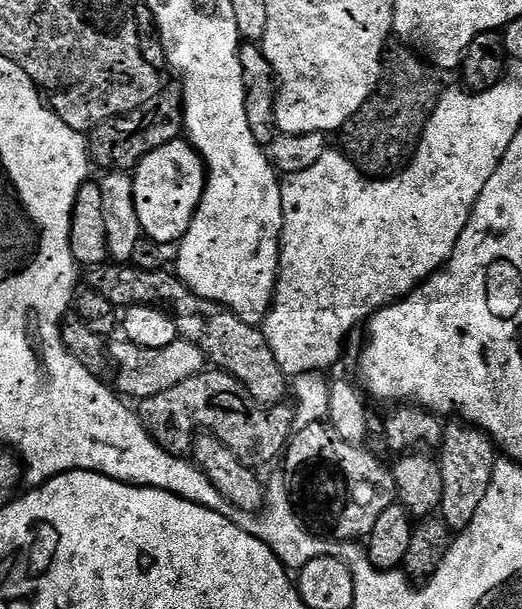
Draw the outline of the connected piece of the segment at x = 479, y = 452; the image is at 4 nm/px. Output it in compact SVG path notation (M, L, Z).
M452 420L444 427L438 461L442 472L442 504L438 514L449 530L459 532L470 524L470 520L474 520L482 499L486 497L486 488L490 488L490 476L494 476L498 461L498 447L480 427L463 420Z

